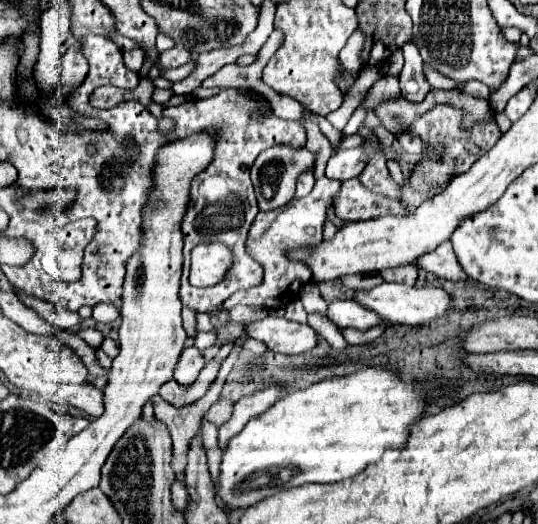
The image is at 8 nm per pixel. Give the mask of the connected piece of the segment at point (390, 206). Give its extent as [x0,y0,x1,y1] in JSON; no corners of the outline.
[334,179,406,221]

